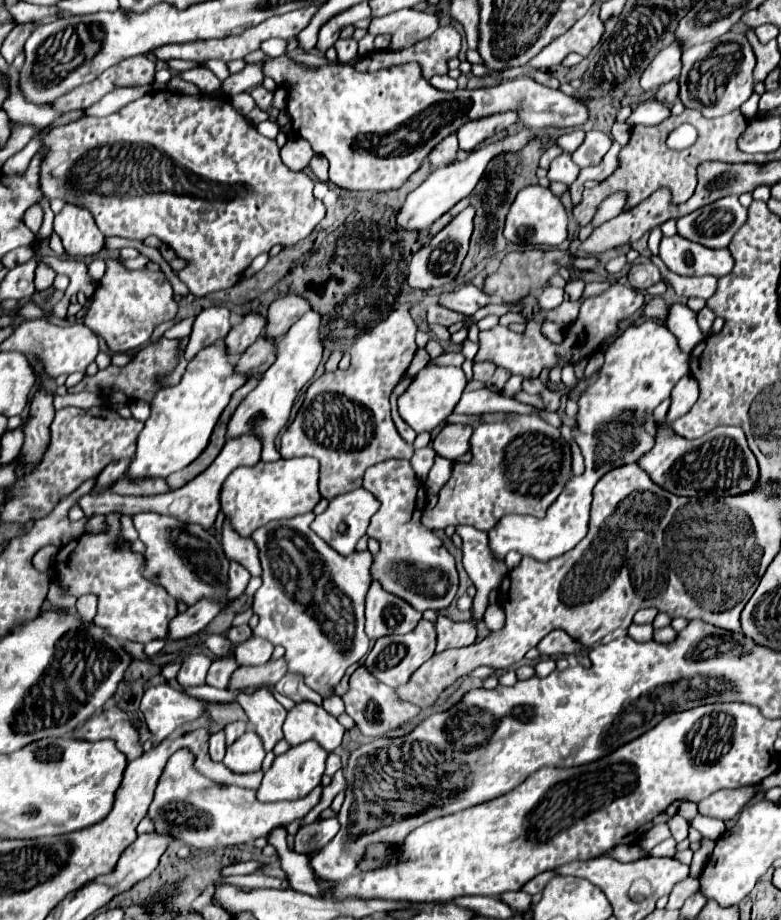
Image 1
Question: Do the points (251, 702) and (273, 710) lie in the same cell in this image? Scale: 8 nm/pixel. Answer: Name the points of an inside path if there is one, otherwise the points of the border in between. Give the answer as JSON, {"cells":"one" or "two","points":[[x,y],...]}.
{"cells":"one","points":[[264,705]]}

